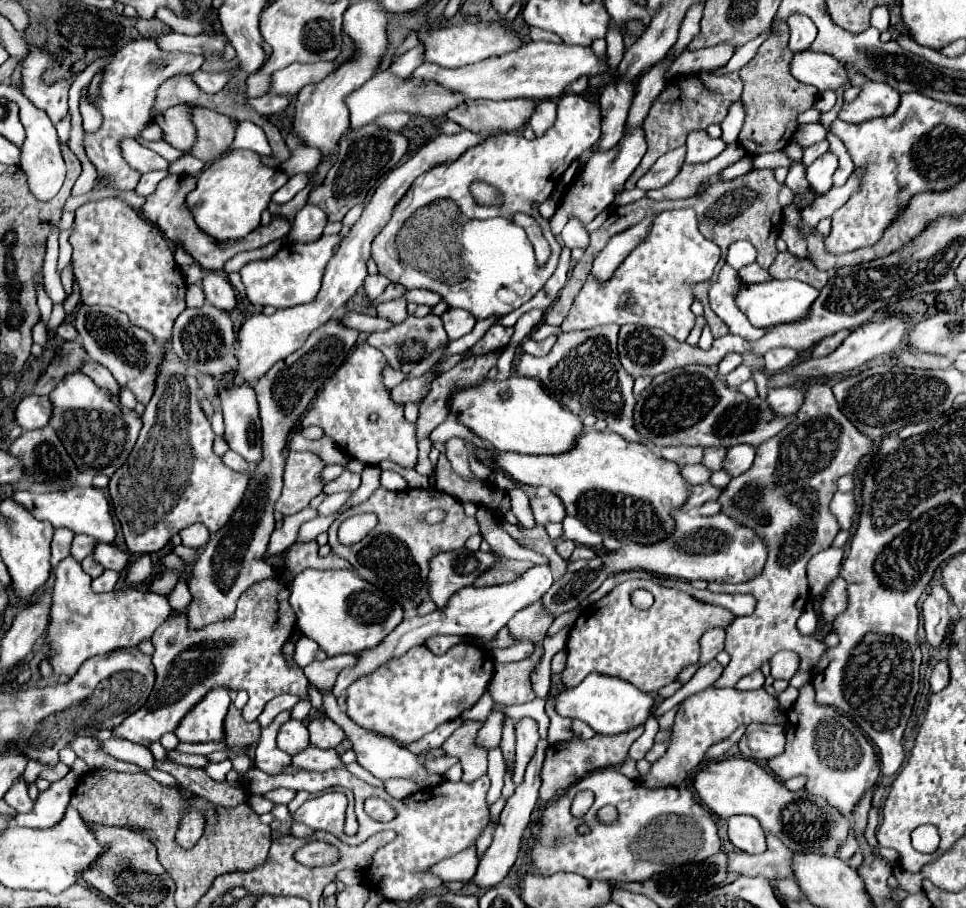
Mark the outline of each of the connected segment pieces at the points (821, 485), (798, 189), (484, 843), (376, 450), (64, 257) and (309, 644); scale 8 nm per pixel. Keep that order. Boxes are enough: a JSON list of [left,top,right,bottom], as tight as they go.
[[709,384,873,688],[785,162,810,193],[477,824,495,856],[299,344,417,468],[57,226,73,273],[293,636,319,668]]

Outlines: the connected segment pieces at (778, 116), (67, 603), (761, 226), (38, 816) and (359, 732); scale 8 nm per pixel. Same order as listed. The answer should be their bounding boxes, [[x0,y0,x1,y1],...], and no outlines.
[[739,22,817,153],[47,560,171,676],[687,170,781,270],[15,770,79,828],[323,692,441,788]]

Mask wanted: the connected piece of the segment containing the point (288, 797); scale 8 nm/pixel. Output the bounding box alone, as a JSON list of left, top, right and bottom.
[263,788,295,804]

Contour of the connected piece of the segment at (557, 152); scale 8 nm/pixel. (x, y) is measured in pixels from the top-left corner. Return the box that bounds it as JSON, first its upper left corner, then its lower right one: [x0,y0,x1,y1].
[371,94,603,320]

